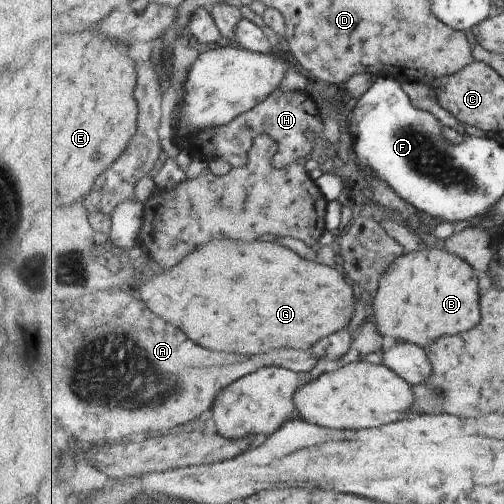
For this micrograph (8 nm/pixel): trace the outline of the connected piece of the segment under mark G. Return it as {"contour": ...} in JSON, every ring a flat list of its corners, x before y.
{"contour":[[211,240,185,256,177,266,139,280,137,291,146,305,169,324,185,330,189,338,211,350,225,350,235,354,261,354,269,348,293,346,311,348,321,338,347,328,355,312,359,290,342,267,331,267,301,258,297,252,265,240]]}

